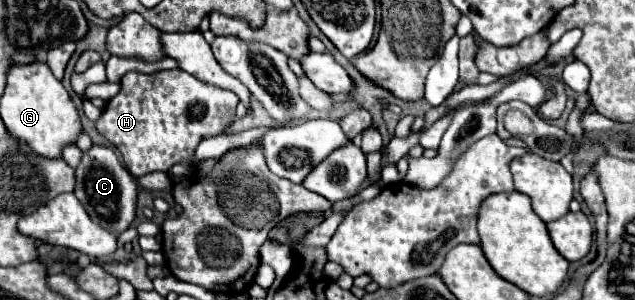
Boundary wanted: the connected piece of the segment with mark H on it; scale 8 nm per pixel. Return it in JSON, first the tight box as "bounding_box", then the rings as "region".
{"bounding_box":[97,69,237,177],"region":[[[163,69],[151,75],[125,73],[121,91],[107,101],[97,131],[119,149],[125,167],[133,177],[153,171],[167,173],[177,163],[195,159],[195,149],[205,137],[225,135],[237,107],[237,95],[197,81],[183,69]]]}

